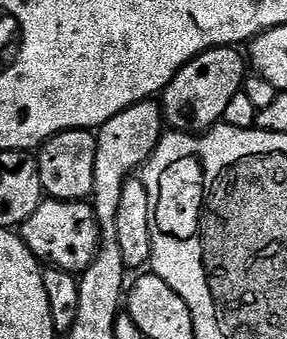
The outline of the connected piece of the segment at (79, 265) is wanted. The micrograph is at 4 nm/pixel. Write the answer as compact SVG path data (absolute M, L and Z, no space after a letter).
M51 199L41 201L38 211L34 211L34 215L30 215L30 219L26 219L26 223L19 226L18 232L37 261L77 275L92 266L98 248L98 238L101 236L96 212L88 201Z

